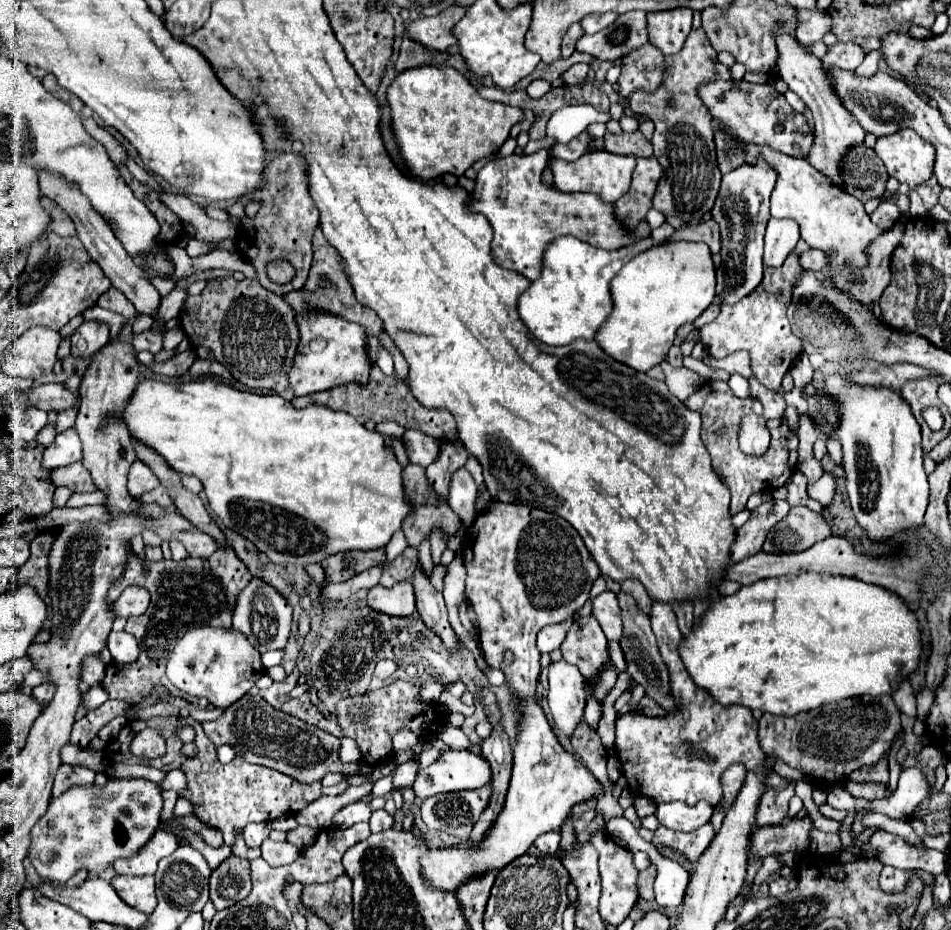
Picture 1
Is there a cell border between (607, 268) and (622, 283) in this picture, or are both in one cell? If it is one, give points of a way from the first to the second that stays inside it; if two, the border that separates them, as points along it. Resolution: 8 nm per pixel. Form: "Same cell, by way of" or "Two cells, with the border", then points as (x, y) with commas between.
Two cells, with the border (612, 309), (614, 309), (614, 304), (610, 283), (620, 272), (620, 269), (628, 261), (631, 261), (631, 258), (635, 257)

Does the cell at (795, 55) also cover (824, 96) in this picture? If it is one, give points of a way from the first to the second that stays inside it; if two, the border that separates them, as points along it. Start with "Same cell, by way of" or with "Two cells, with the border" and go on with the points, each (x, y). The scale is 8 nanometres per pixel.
Same cell, by way of (825, 91)

